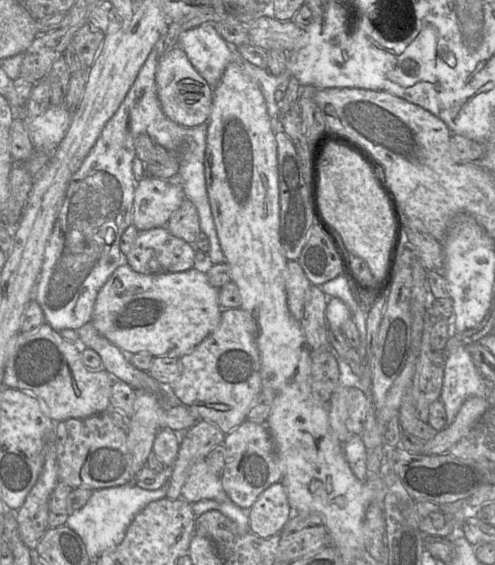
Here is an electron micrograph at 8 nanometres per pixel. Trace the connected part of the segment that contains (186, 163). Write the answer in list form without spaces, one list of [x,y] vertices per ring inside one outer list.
[[[163,40],[156,42],[125,99],[115,114],[105,124],[94,146],[69,181],[63,204],[45,247],[42,269],[34,290],[34,299],[44,313],[45,322],[56,331],[60,332],[63,329],[77,330],[91,321],[93,307],[100,289],[124,261],[124,255],[121,253],[119,243],[123,232],[133,221],[133,202],[137,181],[133,175],[132,165],[136,157],[135,139],[140,134],[145,133],[149,135],[154,144],[159,144],[170,153],[178,155],[179,170],[175,180],[181,184],[186,198],[190,199],[197,209],[200,229],[209,240],[208,257],[213,265],[225,262],[225,256],[220,247],[211,212],[205,181],[204,158],[208,124],[202,123],[195,127],[183,127],[165,116],[157,96],[155,81],[160,53],[165,53]]]

